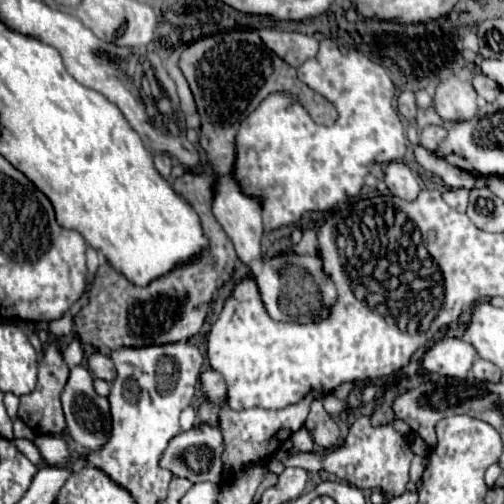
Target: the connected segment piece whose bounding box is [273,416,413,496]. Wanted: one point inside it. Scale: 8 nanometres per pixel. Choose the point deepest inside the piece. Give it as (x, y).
(372, 456)

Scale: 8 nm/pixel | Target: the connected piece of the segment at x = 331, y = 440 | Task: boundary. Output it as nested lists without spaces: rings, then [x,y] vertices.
[[[315,398],[311,404],[311,412],[309,418],[305,422],[305,428],[309,430],[309,434],[313,436],[315,444],[329,448],[335,444],[337,436],[339,436],[339,428],[335,424],[335,420],[325,412],[321,398]]]

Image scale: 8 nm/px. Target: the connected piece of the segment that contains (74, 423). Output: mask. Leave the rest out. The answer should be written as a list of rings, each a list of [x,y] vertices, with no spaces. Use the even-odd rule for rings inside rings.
[[[85,366],[71,368],[69,380],[61,394],[61,404],[63,404],[63,414],[67,420],[67,432],[71,434],[71,438],[89,452],[97,452],[99,448],[103,448],[103,444],[107,442],[107,436],[111,436],[109,402],[107,402],[107,398],[103,398],[95,392],[93,376],[89,374],[89,370]]]

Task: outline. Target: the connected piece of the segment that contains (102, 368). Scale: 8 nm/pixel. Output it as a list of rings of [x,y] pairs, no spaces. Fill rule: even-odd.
[[[93,352],[87,358],[87,366],[89,366],[89,370],[91,370],[91,374],[95,378],[101,378],[105,382],[113,382],[115,380],[115,366],[113,366],[109,356],[105,356],[101,352]]]

